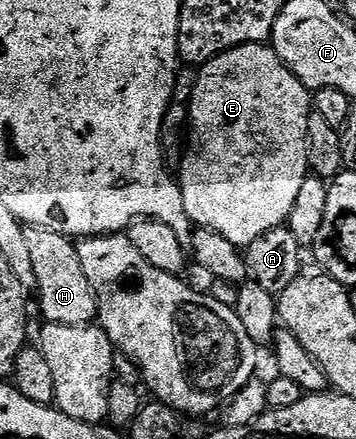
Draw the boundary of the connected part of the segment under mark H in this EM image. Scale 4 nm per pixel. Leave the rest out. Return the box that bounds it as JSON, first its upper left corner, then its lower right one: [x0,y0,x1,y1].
[27,228,98,328]

